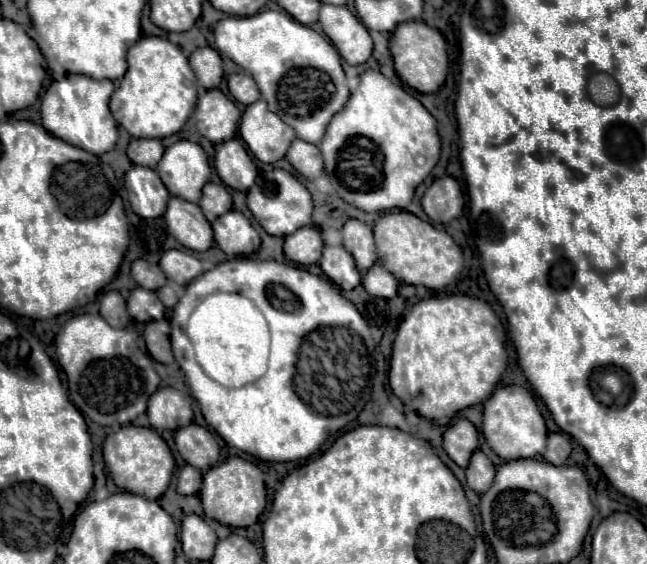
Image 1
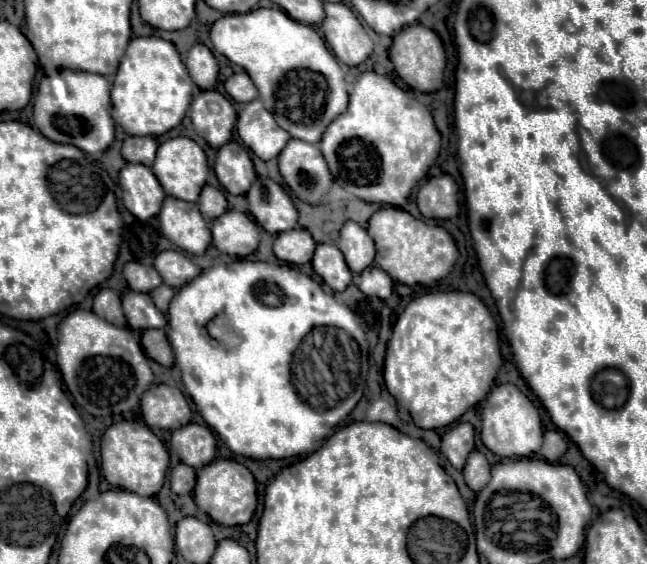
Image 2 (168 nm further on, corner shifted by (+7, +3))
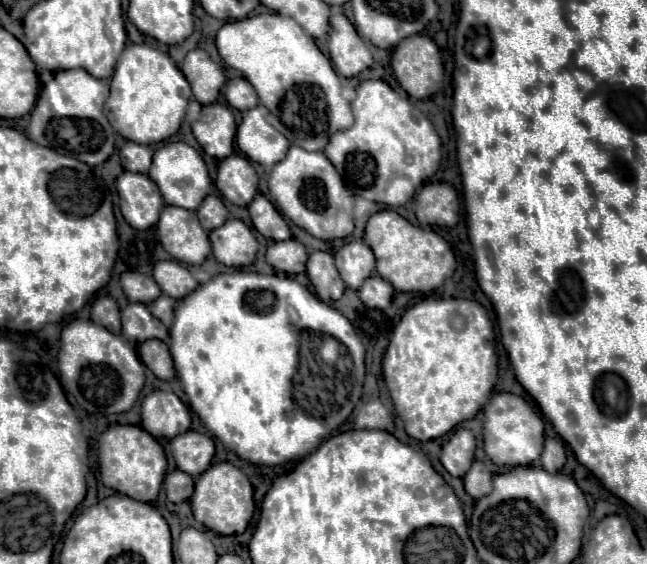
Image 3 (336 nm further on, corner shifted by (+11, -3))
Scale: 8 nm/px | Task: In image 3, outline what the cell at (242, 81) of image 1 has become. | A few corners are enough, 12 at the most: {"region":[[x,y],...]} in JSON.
{"region":[[246,78],[230,80],[224,88],[228,104],[250,110],[258,94]]}

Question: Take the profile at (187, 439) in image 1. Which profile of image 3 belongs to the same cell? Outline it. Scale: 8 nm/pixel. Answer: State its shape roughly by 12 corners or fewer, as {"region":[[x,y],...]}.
{"region":[[194,430],[170,442],[176,466],[190,476],[208,470],[212,438]]}

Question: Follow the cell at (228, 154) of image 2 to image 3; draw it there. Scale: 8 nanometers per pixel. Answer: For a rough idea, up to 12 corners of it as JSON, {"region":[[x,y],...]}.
{"region":[[244,156],[218,164],[216,186],[228,202],[248,206],[258,174]]}

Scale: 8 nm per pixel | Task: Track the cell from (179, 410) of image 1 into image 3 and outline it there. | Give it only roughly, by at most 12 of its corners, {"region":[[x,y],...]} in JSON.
{"region":[[154,390],[142,402],[142,428],[174,438],[190,412],[174,392]]}

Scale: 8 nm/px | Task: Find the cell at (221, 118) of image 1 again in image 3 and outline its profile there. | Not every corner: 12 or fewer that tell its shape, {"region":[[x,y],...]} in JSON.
{"region":[[204,106],[192,132],[208,156],[234,154],[236,122],[226,106]]}

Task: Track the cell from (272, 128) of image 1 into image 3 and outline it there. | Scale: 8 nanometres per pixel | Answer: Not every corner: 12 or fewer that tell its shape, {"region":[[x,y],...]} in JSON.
{"region":[[260,104],[242,114],[236,144],[254,162],[274,166],[290,142]]}

